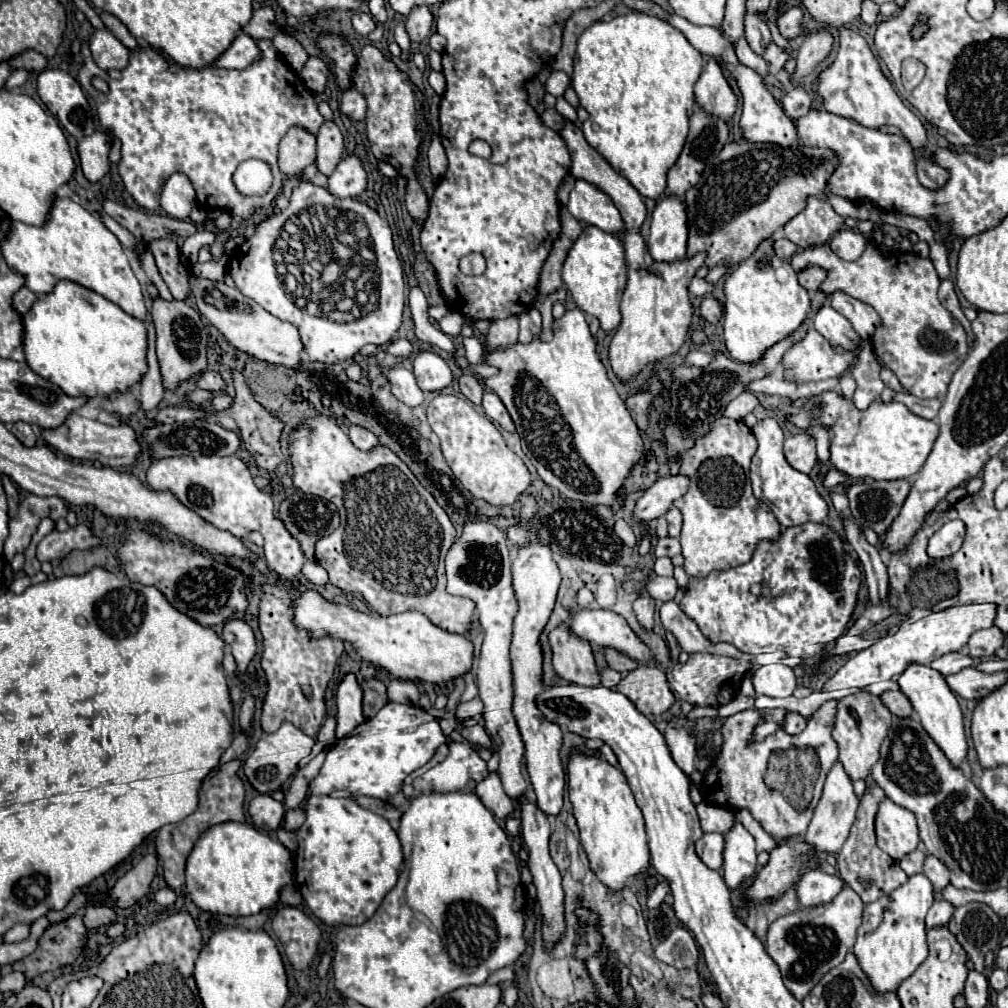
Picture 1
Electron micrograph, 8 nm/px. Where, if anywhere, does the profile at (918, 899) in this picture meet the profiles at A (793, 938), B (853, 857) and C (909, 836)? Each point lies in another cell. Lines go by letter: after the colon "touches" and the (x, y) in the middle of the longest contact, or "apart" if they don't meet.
A: touches (857, 928)
B: touches (888, 894)
C: apart

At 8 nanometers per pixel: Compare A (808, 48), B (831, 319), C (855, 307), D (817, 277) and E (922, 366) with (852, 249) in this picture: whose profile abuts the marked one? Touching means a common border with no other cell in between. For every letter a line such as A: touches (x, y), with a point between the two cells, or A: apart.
A: apart
B: apart
C: apart
D: apart
E: touches (843, 258)

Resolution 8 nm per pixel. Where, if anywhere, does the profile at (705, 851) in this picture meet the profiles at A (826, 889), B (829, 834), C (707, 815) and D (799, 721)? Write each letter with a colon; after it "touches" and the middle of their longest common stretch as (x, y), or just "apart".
A: apart
B: apart
C: touches (714, 831)
D: apart

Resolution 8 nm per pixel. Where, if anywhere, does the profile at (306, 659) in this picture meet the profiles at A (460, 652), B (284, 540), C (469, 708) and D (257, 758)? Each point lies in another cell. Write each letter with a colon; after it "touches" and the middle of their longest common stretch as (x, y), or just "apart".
A: touches (309, 630)
B: apart
C: apart
D: touches (294, 726)

